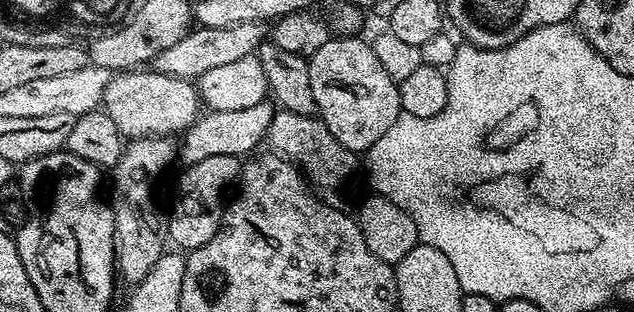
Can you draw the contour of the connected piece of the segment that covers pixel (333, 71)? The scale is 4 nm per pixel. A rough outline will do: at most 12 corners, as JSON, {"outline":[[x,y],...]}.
{"outline":[[329,38],[307,61],[315,111],[351,152],[397,122],[397,81],[370,43]]}

